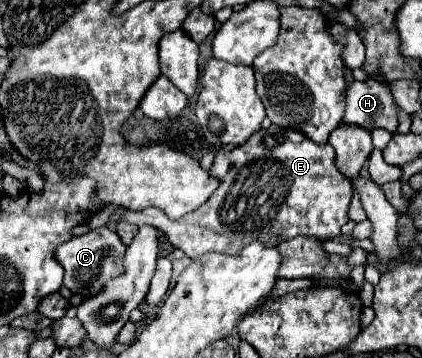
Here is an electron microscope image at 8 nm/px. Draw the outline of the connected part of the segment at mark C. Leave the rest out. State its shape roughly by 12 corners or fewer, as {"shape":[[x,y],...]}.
{"shape":[[107,226],[55,248],[63,284],[83,298],[123,272],[123,246]]}

